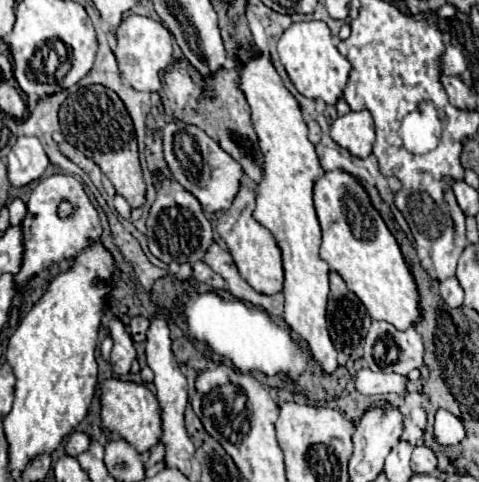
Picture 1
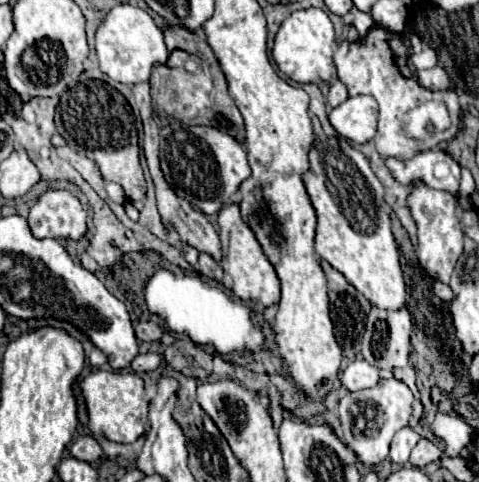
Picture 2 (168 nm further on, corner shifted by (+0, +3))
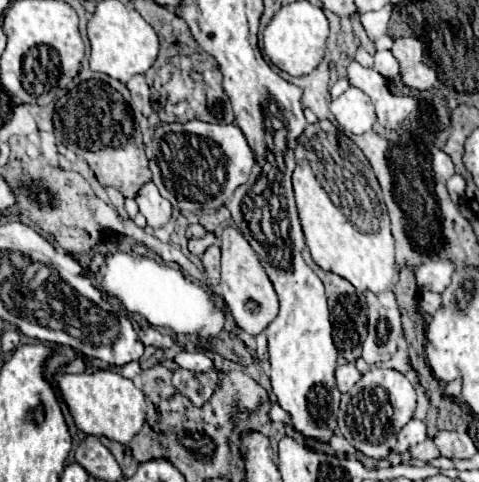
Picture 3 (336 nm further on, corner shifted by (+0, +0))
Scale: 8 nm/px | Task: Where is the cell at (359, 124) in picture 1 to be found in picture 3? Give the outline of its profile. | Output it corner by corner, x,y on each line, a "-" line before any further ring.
349,88
331,102
331,112
339,126
349,134
365,134
377,122
371,98
359,88

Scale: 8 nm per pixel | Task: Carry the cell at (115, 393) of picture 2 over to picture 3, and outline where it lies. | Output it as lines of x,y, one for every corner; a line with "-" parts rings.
99,370
93,374
65,374
57,376
59,390
71,410
77,428
91,436
105,436
109,440
129,444
145,424
145,396
143,392
125,376

